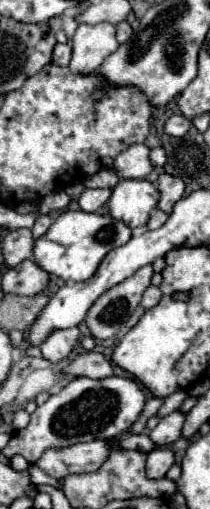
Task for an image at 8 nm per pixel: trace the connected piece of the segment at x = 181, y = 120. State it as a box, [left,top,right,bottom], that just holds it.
[164,115,192,137]

